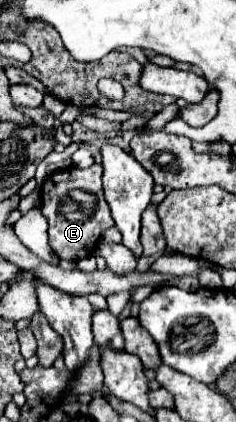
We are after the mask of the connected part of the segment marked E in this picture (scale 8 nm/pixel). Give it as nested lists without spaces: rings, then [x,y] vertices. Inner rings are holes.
[[[94,163],[88,169],[66,167],[48,175],[42,185],[42,215],[48,219],[48,243],[60,259],[78,261],[94,253],[102,233],[114,227],[110,207],[102,191],[102,165]],[[76,191],[84,191],[86,199],[74,197]]]

